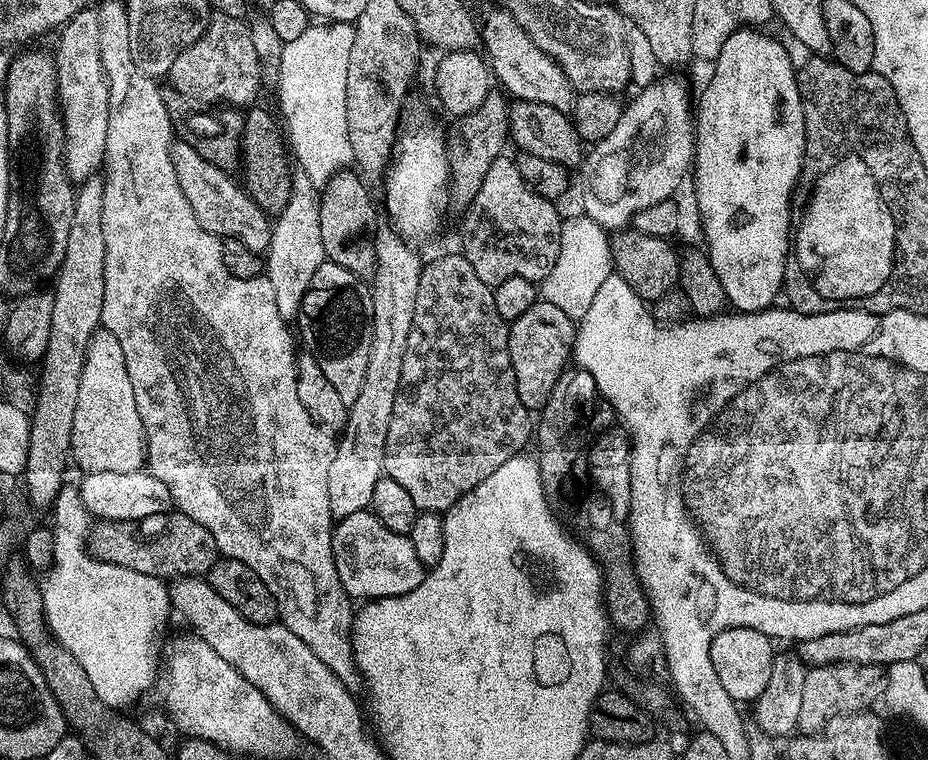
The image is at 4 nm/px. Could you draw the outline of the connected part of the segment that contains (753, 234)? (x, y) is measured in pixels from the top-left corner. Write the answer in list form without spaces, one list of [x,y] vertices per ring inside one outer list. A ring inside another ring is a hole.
[[[745,26],[730,34],[711,65],[713,76],[709,78],[704,93],[700,96],[700,109],[694,112],[694,179],[698,194],[698,210],[700,211],[700,226],[704,229],[706,253],[708,261],[714,266],[714,274],[718,274],[718,282],[722,282],[722,290],[727,303],[738,312],[761,312],[772,307],[774,294],[781,292],[784,286],[784,268],[788,264],[790,237],[794,232],[794,216],[792,220],[792,191],[802,180],[804,170],[804,151],[806,150],[806,122],[800,97],[800,82],[798,68],[792,65],[788,52],[772,36],[767,36],[764,30]]]

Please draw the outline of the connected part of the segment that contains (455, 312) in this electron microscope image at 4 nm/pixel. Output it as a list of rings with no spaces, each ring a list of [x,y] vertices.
[[[462,254],[456,256],[444,256],[441,260],[436,260],[428,269],[420,272],[418,282],[418,294],[414,302],[414,322],[410,326],[410,338],[406,338],[406,354],[402,354],[402,378],[398,386],[398,394],[394,398],[394,414],[390,418],[390,426],[386,430],[386,446],[384,447],[384,467],[383,475],[394,478],[406,494],[410,494],[410,499],[420,512],[435,512],[437,514],[447,513],[449,508],[455,506],[478,482],[483,482],[502,466],[511,456],[525,451],[524,443],[530,440],[534,428],[528,425],[529,409],[522,406],[518,398],[516,389],[516,379],[514,370],[510,362],[510,350],[508,349],[508,324],[498,314],[494,306],[492,288],[486,285],[474,274],[470,262]]]

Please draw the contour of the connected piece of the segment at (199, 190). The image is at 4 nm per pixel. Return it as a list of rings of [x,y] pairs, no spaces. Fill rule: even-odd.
[[[173,143],[172,161],[174,170],[178,170],[178,184],[182,186],[182,194],[186,194],[186,202],[190,202],[190,210],[194,210],[194,218],[210,234],[237,240],[246,246],[246,250],[257,254],[267,253],[271,244],[273,221],[267,212],[263,212],[252,201],[239,183],[231,180],[225,169],[218,168],[208,160],[203,160],[191,143]]]

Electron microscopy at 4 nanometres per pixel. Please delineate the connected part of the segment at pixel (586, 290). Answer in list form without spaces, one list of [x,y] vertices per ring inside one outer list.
[[[577,214],[566,220],[560,229],[560,249],[558,258],[554,262],[554,270],[550,270],[548,277],[539,285],[538,292],[542,299],[558,306],[558,310],[562,310],[562,314],[566,314],[574,322],[578,322],[586,314],[586,310],[590,310],[590,302],[594,302],[594,294],[598,294],[598,286],[602,286],[602,282],[606,282],[606,278],[613,273],[612,245],[609,233],[604,232],[607,231],[590,216]]]

